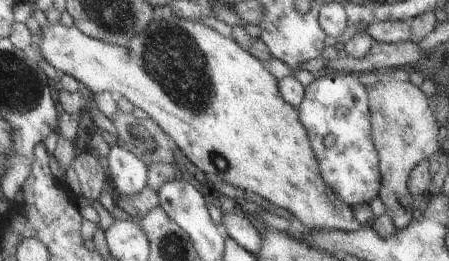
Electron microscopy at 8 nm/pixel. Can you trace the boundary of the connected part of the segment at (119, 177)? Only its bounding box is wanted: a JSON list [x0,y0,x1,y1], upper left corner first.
[103,143,149,196]

